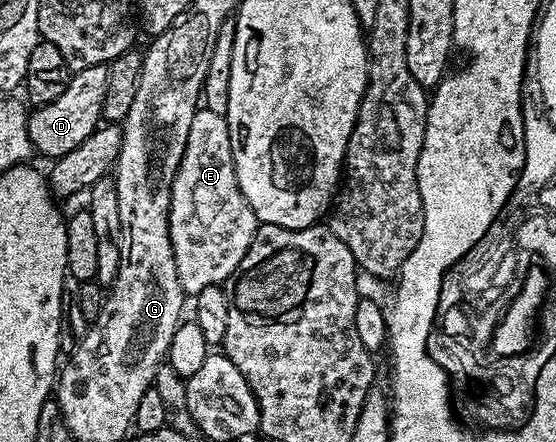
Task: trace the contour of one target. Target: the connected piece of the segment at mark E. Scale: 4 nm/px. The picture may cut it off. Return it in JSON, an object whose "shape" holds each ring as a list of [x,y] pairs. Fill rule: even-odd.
{"shape":[[[198,108],[195,119],[191,119],[191,132],[187,134],[187,151],[177,168],[177,177],[171,187],[169,208],[169,234],[175,251],[175,263],[179,271],[179,283],[186,295],[195,295],[203,287],[228,282],[237,272],[243,255],[251,247],[257,234],[257,216],[247,203],[235,175],[235,163],[231,155],[231,135],[225,122],[225,114],[210,109]]]}

